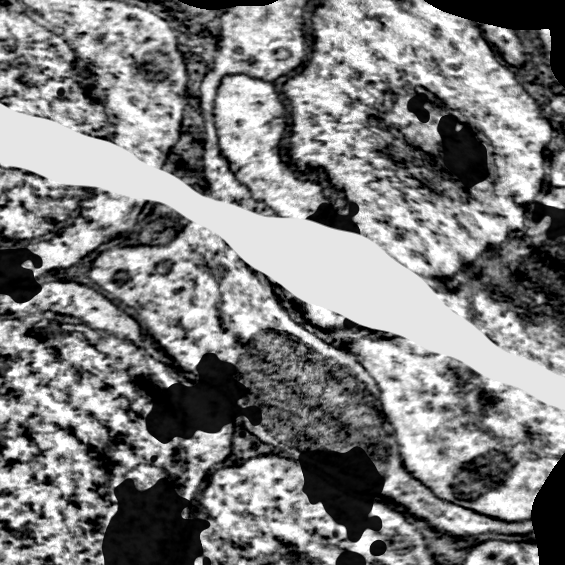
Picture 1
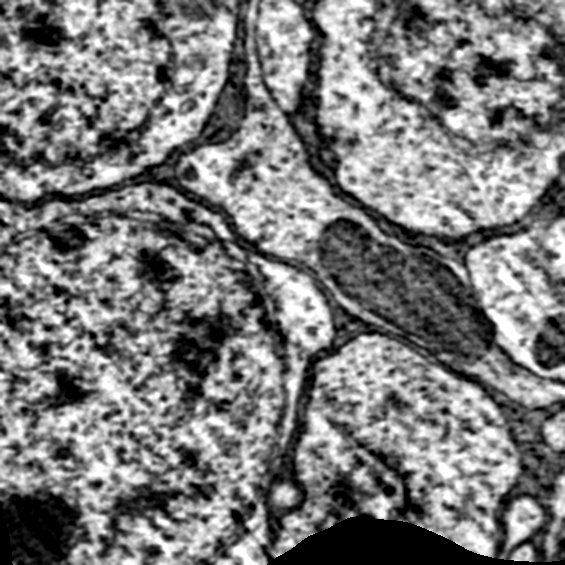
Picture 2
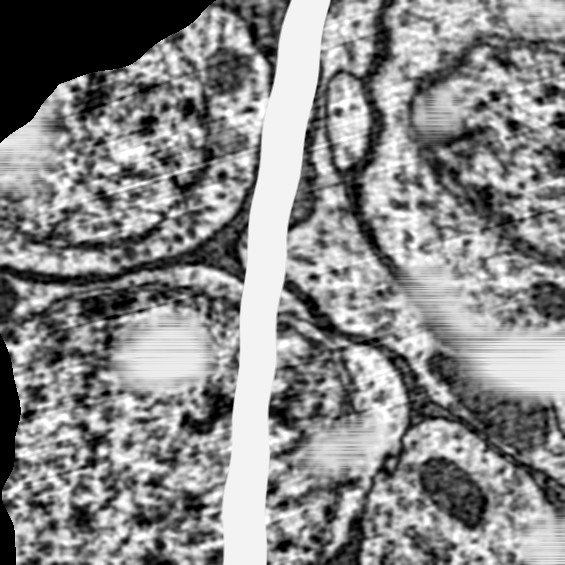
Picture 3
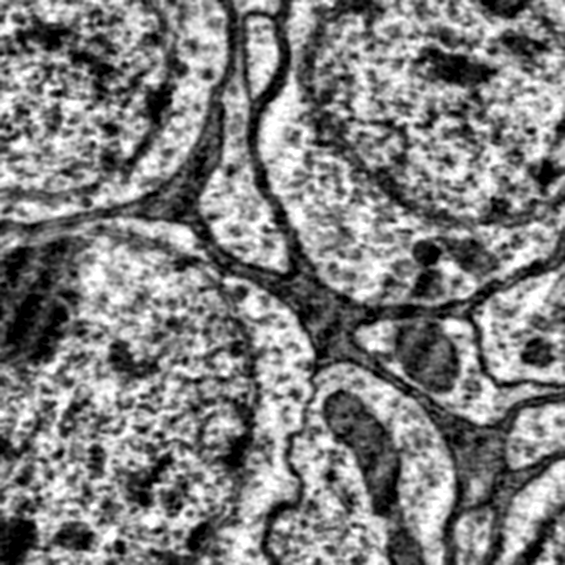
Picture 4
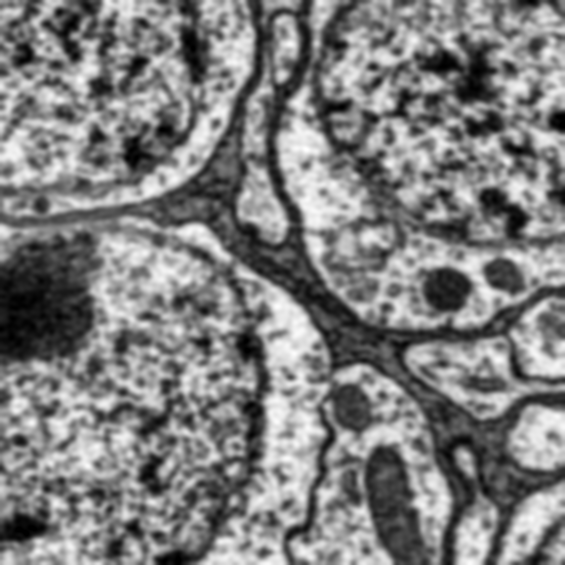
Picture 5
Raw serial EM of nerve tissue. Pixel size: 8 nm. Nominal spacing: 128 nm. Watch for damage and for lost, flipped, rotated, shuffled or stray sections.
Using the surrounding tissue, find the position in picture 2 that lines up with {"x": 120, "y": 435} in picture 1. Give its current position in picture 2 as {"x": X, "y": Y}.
{"x": 209, "y": 331}

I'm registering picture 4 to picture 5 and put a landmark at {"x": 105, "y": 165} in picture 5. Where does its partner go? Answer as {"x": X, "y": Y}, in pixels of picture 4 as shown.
{"x": 88, "y": 173}

